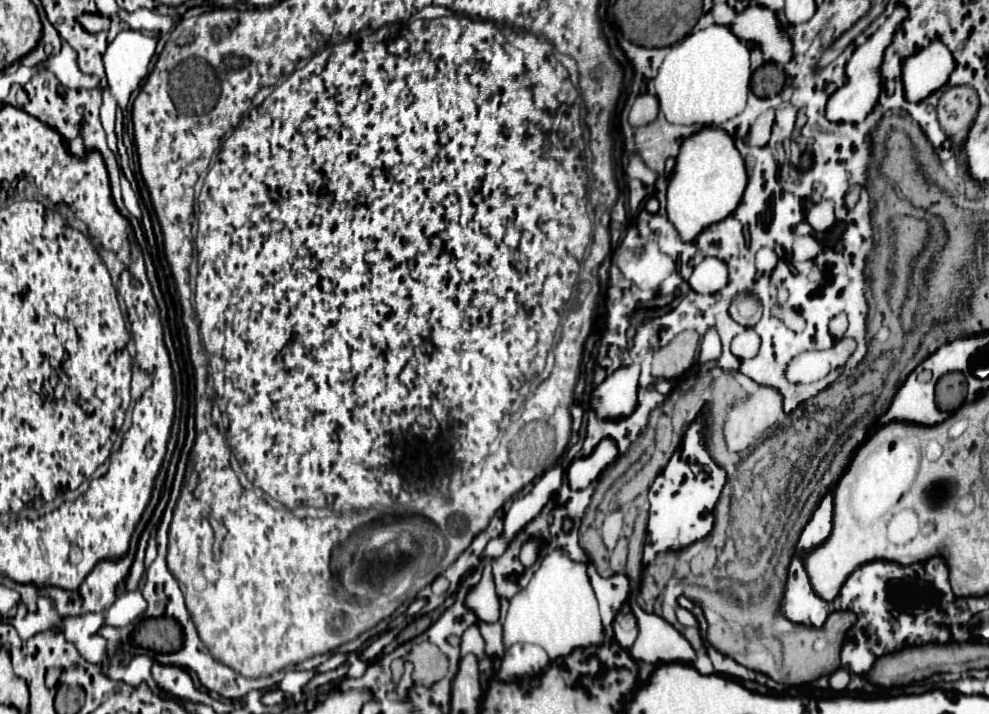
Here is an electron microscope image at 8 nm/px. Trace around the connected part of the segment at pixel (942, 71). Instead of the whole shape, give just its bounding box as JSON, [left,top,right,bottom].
[901,40,973,102]

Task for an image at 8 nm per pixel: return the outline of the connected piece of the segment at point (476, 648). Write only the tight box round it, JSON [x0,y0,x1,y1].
[461,626,485,658]

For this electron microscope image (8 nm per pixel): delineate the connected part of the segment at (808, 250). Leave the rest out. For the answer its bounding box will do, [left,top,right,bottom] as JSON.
[793,234,821,262]

